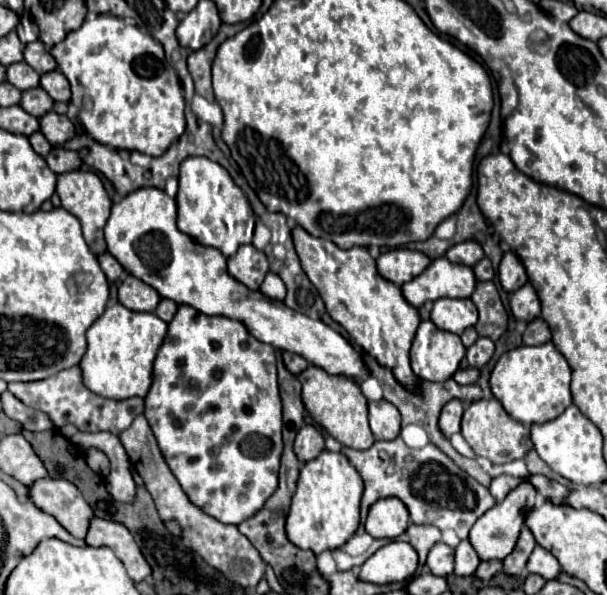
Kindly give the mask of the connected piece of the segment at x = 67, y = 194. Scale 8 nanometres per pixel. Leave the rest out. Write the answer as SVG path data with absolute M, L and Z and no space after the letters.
M72 170L72 172L64 172L58 176L58 184L56 184L56 192L62 200L62 208L66 208L68 212L72 212L80 224L82 224L82 232L84 232L84 240L90 246L90 250L94 254L100 254L106 250L106 242L104 242L104 234L102 228L110 216L110 198L104 190L102 180L94 174L94 172L82 172L82 170Z

